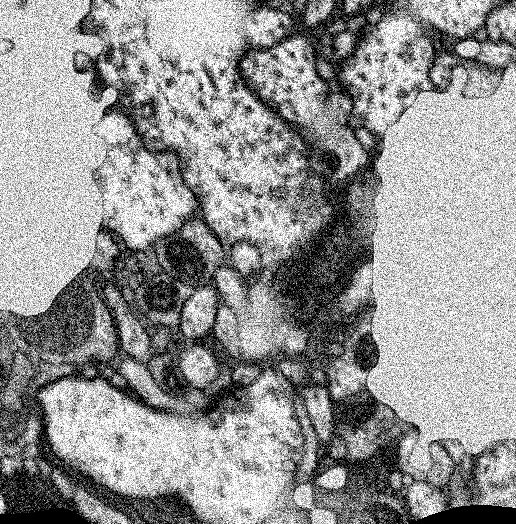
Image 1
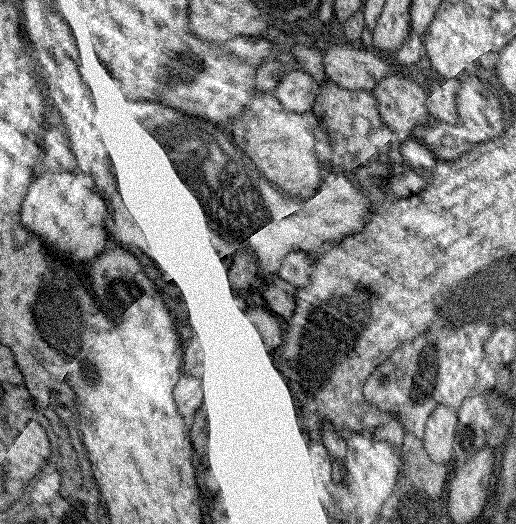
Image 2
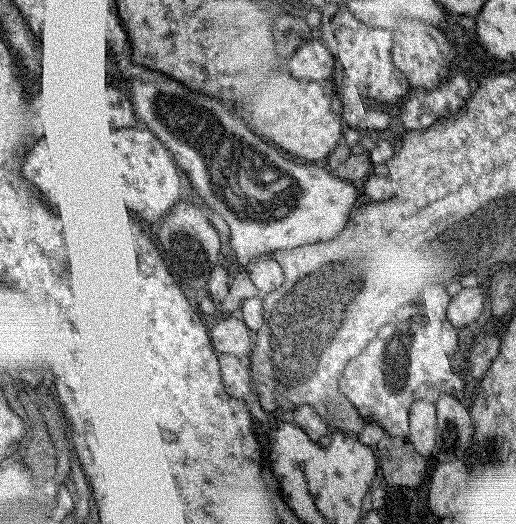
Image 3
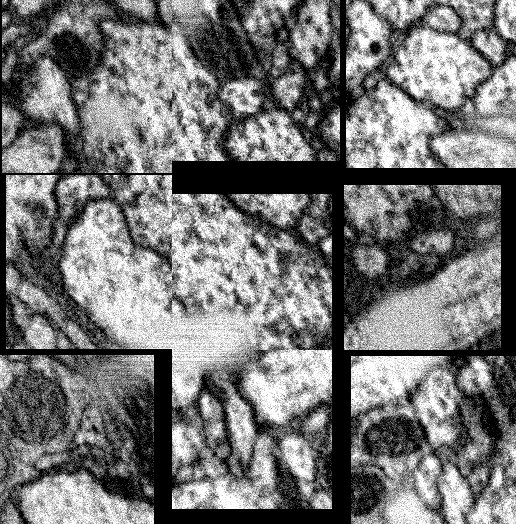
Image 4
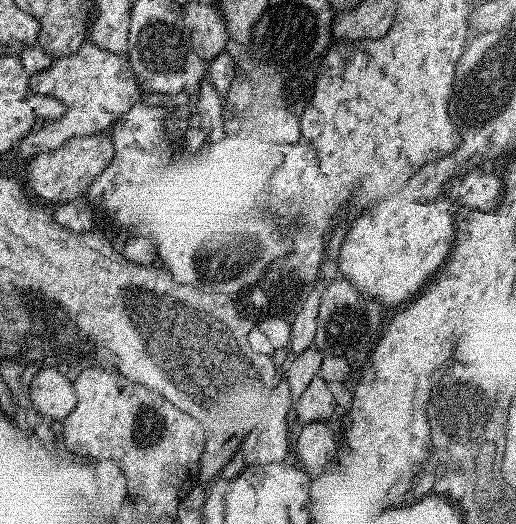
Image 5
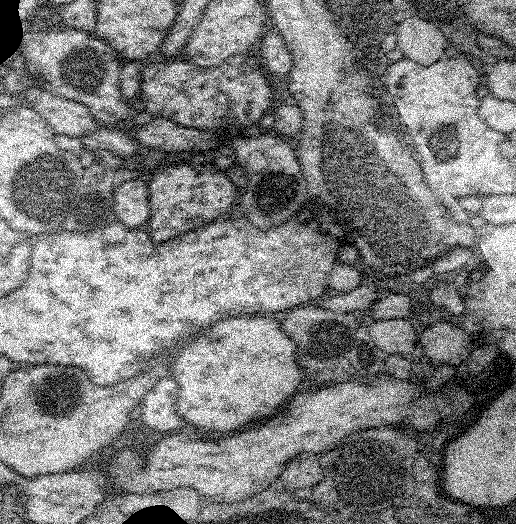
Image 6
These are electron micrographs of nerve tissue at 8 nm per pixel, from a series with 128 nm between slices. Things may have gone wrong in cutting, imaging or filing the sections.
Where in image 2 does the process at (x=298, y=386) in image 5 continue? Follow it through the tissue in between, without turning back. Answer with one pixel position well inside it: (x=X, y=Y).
(x=243, y=274)

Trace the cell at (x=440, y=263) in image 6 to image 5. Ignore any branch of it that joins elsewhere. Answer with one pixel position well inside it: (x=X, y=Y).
(x=234, y=466)

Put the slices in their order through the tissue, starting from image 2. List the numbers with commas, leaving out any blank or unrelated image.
2, 3, 5, 6, 1, 4

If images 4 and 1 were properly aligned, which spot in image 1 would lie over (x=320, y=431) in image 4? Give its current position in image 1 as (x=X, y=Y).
(x=334, y=367)

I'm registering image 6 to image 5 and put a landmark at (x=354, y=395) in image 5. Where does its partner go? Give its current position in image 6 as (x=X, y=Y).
(x=379, y=365)

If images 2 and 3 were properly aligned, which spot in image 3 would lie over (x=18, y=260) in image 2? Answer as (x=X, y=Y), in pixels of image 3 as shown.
(x=28, y=210)

